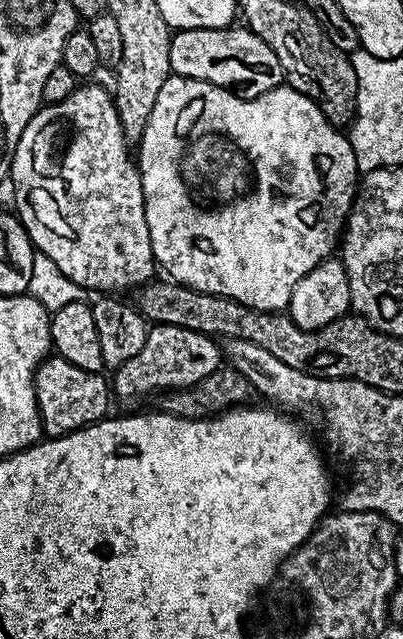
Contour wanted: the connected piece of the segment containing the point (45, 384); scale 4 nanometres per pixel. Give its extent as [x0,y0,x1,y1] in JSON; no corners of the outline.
[36,354,110,436]

